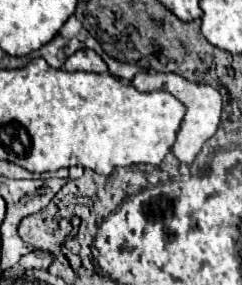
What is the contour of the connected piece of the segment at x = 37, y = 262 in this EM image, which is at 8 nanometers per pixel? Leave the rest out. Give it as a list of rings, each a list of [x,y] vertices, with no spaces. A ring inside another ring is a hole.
[[[33,250],[31,254],[21,258],[21,266],[23,268],[49,268],[53,264],[55,256],[51,252],[45,250]]]

